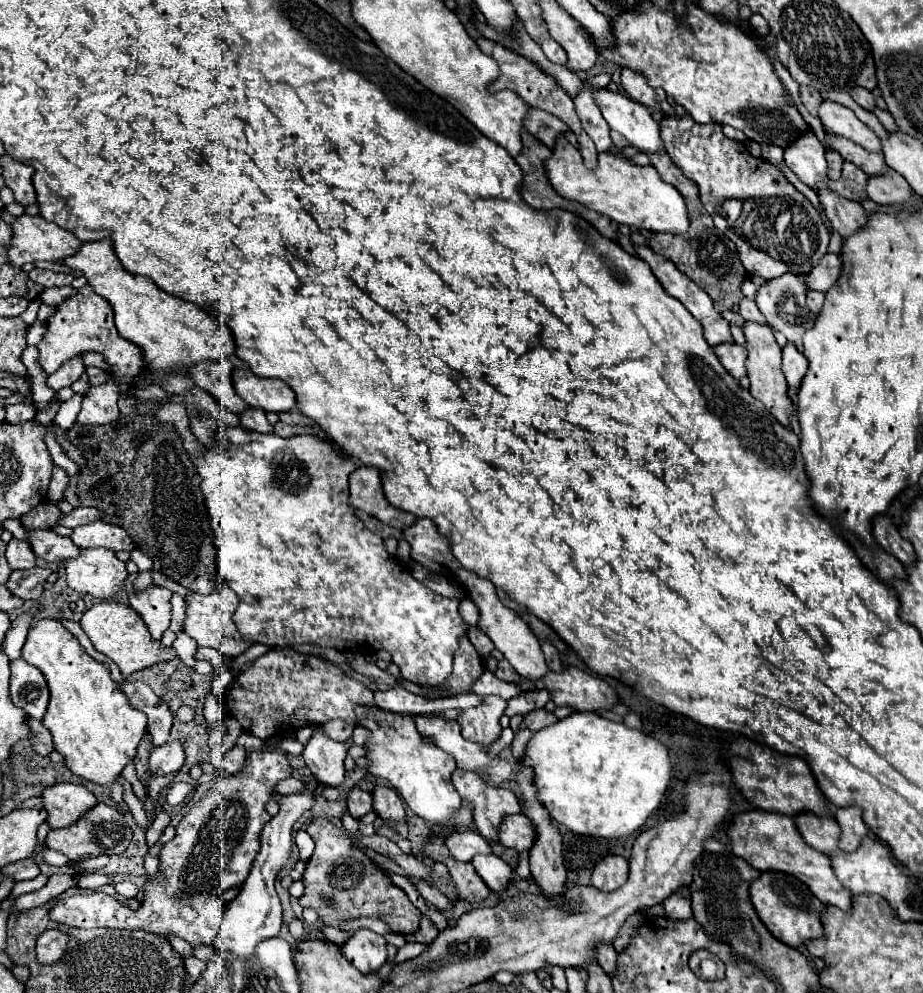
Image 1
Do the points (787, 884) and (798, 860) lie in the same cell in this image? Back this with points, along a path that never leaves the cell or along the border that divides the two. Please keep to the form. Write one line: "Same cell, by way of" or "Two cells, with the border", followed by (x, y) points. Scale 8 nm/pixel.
Two cells, with the border (760, 872), (773, 870), (791, 874), (793, 877), (799, 878), (799, 881), (805, 883), (811, 890), (811, 893), (818, 897), (819, 901), (826, 904)

